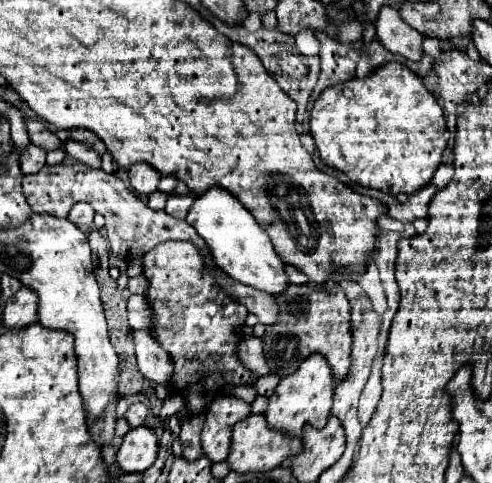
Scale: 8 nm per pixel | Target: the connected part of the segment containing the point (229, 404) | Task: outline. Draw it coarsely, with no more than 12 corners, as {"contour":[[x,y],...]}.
{"contour":[[218,394],[206,410],[202,450],[228,458],[232,426],[250,414],[234,394]]}

